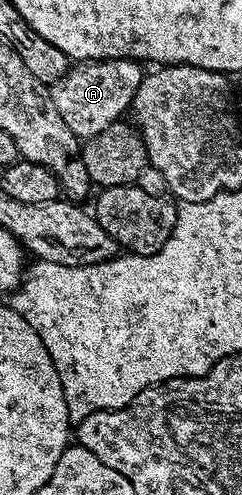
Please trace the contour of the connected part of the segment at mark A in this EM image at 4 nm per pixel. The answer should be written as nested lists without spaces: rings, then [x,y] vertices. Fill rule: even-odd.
[[[108,58],[98,62],[82,62],[70,65],[64,78],[57,81],[51,93],[63,116],[63,124],[71,128],[78,140],[99,136],[103,128],[122,121],[133,105],[135,92],[143,77],[143,66],[131,58]]]

